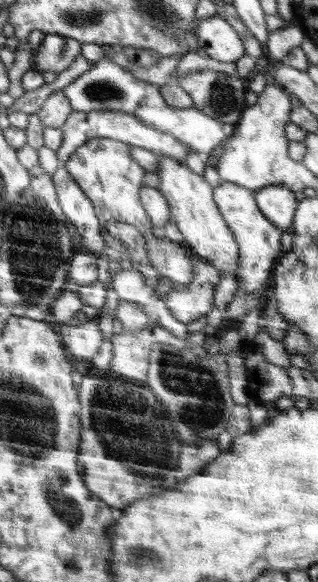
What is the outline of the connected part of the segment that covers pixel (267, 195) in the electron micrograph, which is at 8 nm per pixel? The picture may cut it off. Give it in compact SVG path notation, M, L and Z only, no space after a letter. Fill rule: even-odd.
M269 185L254 191L259 210L284 232L291 229L298 207L297 198L289 189L283 185Z

